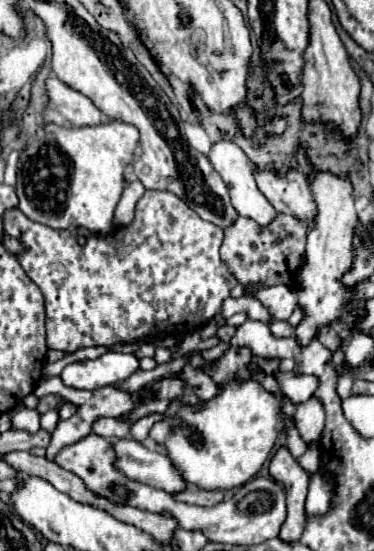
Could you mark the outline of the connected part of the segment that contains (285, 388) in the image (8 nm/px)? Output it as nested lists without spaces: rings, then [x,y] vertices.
[[[291,370],[291,372],[275,372],[273,376],[277,380],[279,392],[289,396],[295,404],[301,404],[301,402],[309,400],[313,396],[313,392],[317,390],[317,378],[315,376],[299,374],[295,370]]]

